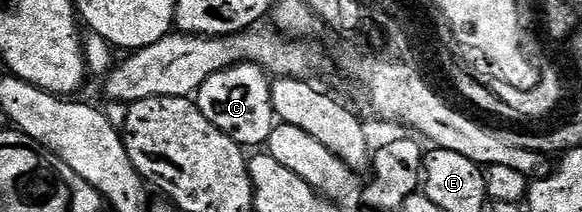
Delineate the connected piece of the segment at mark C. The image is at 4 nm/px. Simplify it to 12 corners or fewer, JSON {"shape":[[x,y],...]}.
{"shape":[[256,63],[213,73],[201,113],[244,149],[276,125],[272,80]]}

